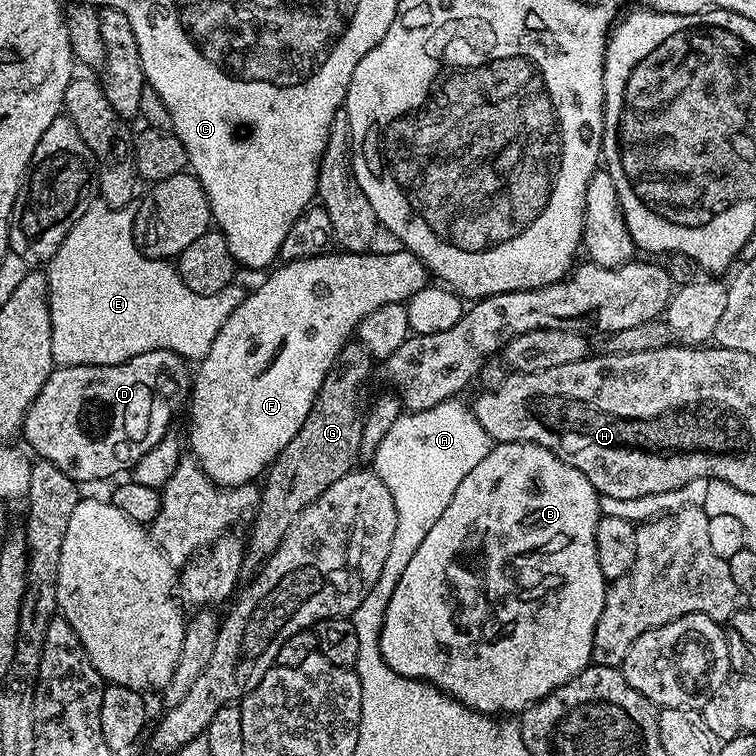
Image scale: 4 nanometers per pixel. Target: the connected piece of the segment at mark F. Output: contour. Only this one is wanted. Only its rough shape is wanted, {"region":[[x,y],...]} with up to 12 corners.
{"region":[[394,254],[281,263],[198,361],[186,444],[224,488],[302,430]]}

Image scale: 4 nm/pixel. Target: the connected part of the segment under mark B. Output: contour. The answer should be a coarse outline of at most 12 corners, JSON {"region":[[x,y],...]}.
{"region":[[541,444],[462,478],[380,631],[485,716],[592,664],[600,496]]}

